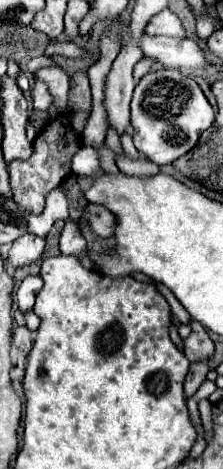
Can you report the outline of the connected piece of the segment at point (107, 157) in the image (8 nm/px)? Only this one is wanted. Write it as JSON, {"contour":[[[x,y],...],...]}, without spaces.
{"contour":[[[100,145],[98,147],[100,149],[100,161],[102,161],[102,169],[106,171],[106,173],[116,173],[118,175],[119,169],[116,167],[116,163],[114,163],[114,155],[104,147],[104,145]]]}

